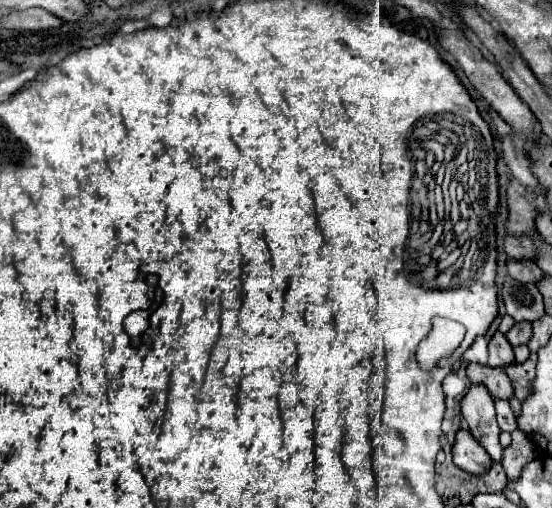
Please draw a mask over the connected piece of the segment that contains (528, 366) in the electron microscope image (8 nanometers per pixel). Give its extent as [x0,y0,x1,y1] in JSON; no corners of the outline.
[504,353,536,399]

